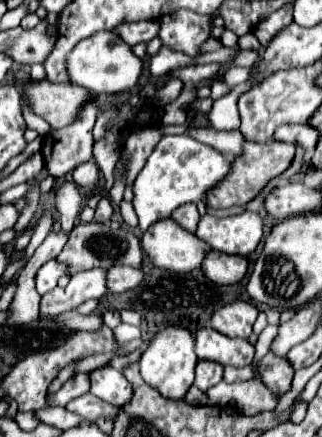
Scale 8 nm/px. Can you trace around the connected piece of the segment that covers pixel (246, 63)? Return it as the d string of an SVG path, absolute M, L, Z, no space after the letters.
M244 49L244 51L240 51L240 55L234 59L232 65L238 65L238 67L250 67L250 65L254 65L254 59L258 59L258 51Z

